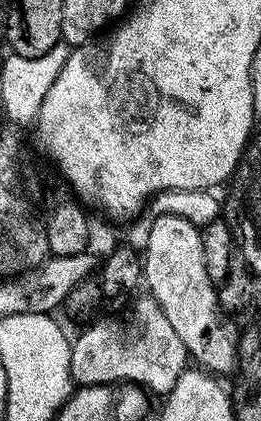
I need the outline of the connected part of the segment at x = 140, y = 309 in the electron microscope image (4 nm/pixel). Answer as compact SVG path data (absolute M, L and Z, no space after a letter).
M148 293L143 295L133 305L128 319L119 323L116 319L97 318L93 327L86 328L80 336L71 340L70 369L73 380L79 386L135 383L137 387L152 393L167 393L179 381L180 375L190 363L186 345L166 319L158 301Z

